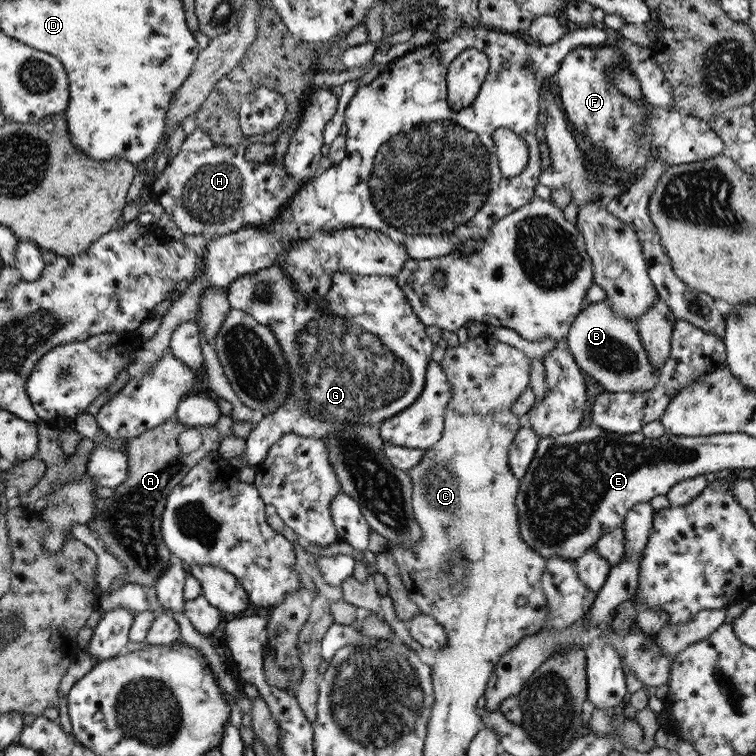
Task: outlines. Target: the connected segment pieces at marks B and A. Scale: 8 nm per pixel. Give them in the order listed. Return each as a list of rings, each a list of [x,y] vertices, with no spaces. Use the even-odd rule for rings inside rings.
[[[605,299],[585,306],[574,319],[564,340],[565,345],[578,367],[598,381],[605,391],[624,393],[651,390],[659,380],[660,371],[656,372],[650,367],[637,326],[632,320],[618,316],[610,303]]]
[[[176,416],[166,420],[154,429],[129,440],[127,465],[130,468],[126,482],[116,488],[111,498],[100,499],[97,503],[96,518],[88,522],[88,528],[98,538],[100,544],[118,560],[124,562],[127,573],[124,582],[140,586],[154,586],[156,580],[170,565],[171,552],[164,544],[161,530],[162,513],[167,496],[187,472],[202,458],[210,458],[217,452],[220,438],[216,427],[190,427],[178,421]],[[186,434],[202,435],[200,446],[182,446],[180,438]]]

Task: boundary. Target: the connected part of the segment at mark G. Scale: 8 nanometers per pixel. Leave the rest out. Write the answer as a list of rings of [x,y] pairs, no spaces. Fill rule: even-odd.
[[[279,263],[264,268],[256,274],[236,278],[226,289],[231,308],[243,310],[256,322],[270,327],[276,335],[280,349],[285,354],[287,366],[293,374],[293,394],[285,406],[261,416],[259,424],[248,436],[246,442],[246,463],[248,468],[260,465],[268,450],[284,434],[291,431],[305,438],[326,439],[335,434],[339,424],[368,424],[378,426],[409,408],[420,397],[426,387],[427,367],[432,361],[436,347],[426,334],[426,326],[414,314],[396,277],[360,276],[358,274],[334,274],[334,281],[328,295],[322,300],[304,298],[296,292],[294,282],[282,270]],[[258,286],[270,286],[272,294],[262,297]]]

